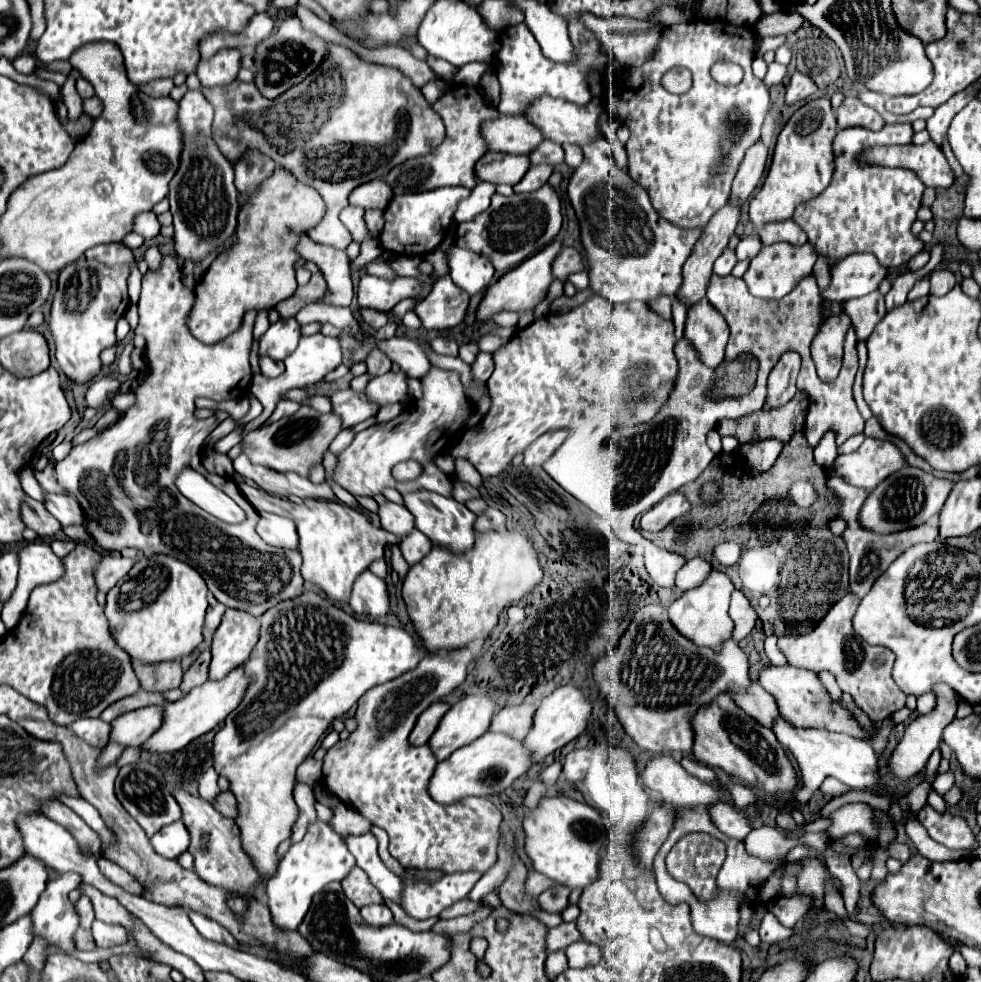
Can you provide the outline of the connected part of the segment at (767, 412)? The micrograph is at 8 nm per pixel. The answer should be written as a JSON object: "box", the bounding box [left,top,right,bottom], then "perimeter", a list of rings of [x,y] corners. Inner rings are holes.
{"box":[718,390,808,444],"perimeter":[[[798,390],[796,396],[780,408],[762,408],[752,416],[742,416],[740,420],[722,420],[718,424],[720,436],[736,436],[740,444],[750,442],[754,436],[760,440],[780,438],[784,444],[792,438],[794,432],[804,428],[804,418],[808,412],[808,396]]]}

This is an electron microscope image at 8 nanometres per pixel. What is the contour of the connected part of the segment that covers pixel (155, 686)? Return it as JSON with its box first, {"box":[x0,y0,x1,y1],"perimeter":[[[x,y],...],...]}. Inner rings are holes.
{"box":[132,660,182,692],"perimeter":[[[132,660],[132,668],[140,680],[140,686],[150,692],[178,688],[182,682],[182,666],[178,660],[160,664],[140,664],[138,660]]]}

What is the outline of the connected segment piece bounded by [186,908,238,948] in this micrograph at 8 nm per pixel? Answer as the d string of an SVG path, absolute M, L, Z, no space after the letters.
M186 908L186 914L188 914L188 918L192 918L192 924L196 926L196 930L198 930L204 938L214 940L214 942L228 944L228 946L232 946L232 948L238 948L236 940L232 938L232 934L230 934L224 926L216 924L214 920L206 918L204 914L200 914L200 912L196 912L196 910L188 910L188 908Z

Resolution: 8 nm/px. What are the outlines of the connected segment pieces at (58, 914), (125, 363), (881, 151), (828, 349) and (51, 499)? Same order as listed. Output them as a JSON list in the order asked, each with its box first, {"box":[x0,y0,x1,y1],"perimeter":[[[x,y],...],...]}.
[{"box":[32,872,82,950],"perimeter":[[[62,872],[56,878],[48,880],[46,890],[42,892],[36,908],[32,910],[34,934],[50,940],[54,946],[72,950],[72,936],[78,928],[78,916],[68,898],[82,882],[78,872]]]},{"box":[118,344,134,375],"perimeter":[[[133,344],[126,345],[120,357],[118,358],[118,367],[119,367],[118,369],[123,375],[129,375],[130,370],[132,370],[132,367],[130,366],[131,365],[130,355],[133,349],[134,349]]]},{"box":[864,142,954,188],"perimeter":[[[934,142],[922,146],[880,146],[870,148],[864,156],[864,162],[880,166],[902,166],[914,170],[920,180],[930,188],[948,188],[954,182],[952,170]]]},{"box":[812,312,850,382],"perimeter":[[[846,312],[826,318],[812,342],[812,360],[816,364],[818,378],[822,382],[836,380],[842,368],[842,356],[844,356],[842,348],[844,348],[844,336],[848,326],[850,320]]]},{"box":[44,492,84,526],"perimeter":[[[46,492],[44,508],[46,508],[62,526],[82,524],[82,522],[84,522],[84,514],[82,514],[80,504],[76,502],[74,496],[68,496],[68,494],[50,494],[50,492]]]}]

